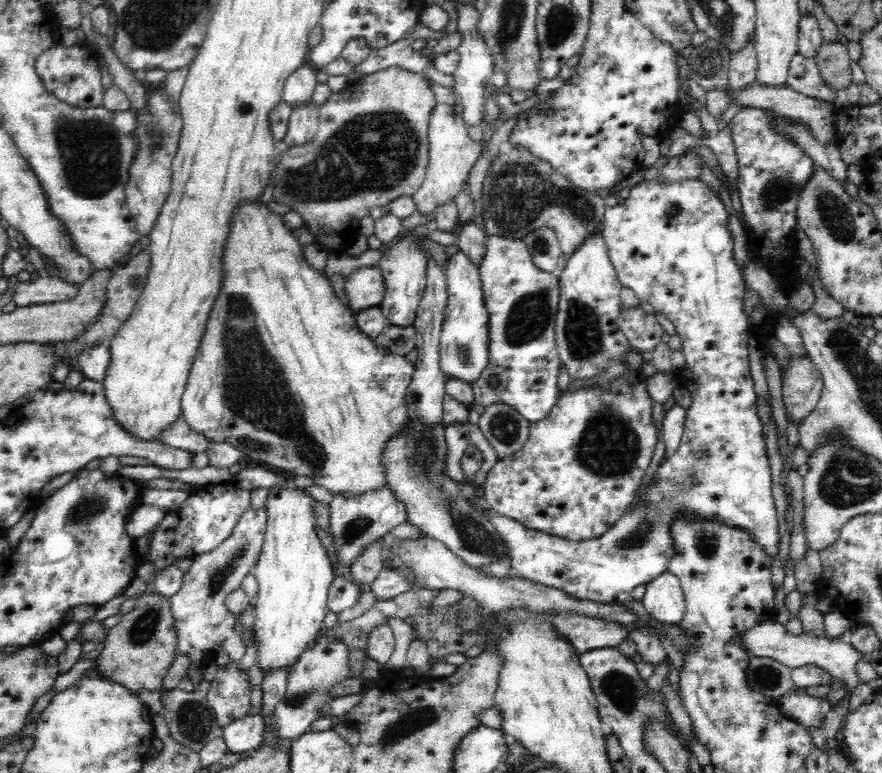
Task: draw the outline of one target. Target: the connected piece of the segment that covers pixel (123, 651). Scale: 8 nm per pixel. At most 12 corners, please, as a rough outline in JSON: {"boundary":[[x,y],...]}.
{"boundary":[[144,593],[92,675],[160,691],[177,651],[169,597]]}

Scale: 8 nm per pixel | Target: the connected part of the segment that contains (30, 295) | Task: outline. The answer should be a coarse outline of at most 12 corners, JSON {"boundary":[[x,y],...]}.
{"boundary":[[58,277],[19,281],[17,307],[72,300],[78,285]]}

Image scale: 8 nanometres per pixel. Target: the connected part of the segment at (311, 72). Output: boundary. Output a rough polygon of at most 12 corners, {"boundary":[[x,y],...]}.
{"boundary":[[308,63],[292,72],[282,88],[293,109],[313,98],[316,69]]}

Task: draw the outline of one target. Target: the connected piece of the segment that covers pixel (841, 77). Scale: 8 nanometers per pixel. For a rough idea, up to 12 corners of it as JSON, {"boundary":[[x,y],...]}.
{"boundary":[[823,41],[816,61],[832,90],[853,83],[846,46]]}

